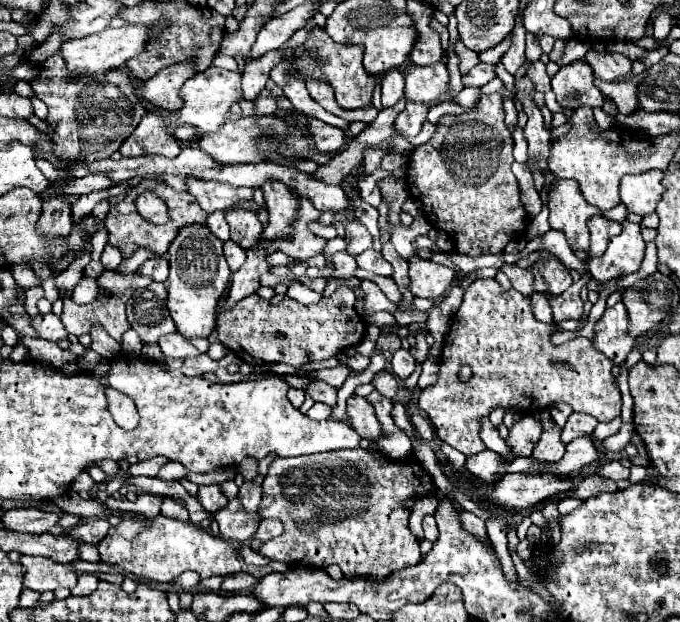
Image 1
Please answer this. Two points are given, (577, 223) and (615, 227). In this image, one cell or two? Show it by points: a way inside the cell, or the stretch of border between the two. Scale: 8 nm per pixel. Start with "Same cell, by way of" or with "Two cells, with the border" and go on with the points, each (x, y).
Two cells, with the border (588, 253), (590, 250), (590, 234), (587, 226), (587, 220), (591, 216), (594, 216), (599, 212)

